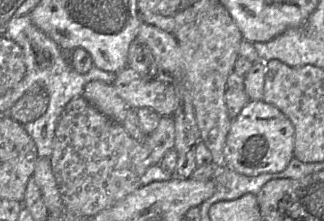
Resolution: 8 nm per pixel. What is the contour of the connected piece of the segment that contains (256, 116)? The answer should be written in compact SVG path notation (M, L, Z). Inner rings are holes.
M250 100L232 120L224 148L225 165L245 176L281 172L294 158L294 133L293 124L277 107Z

